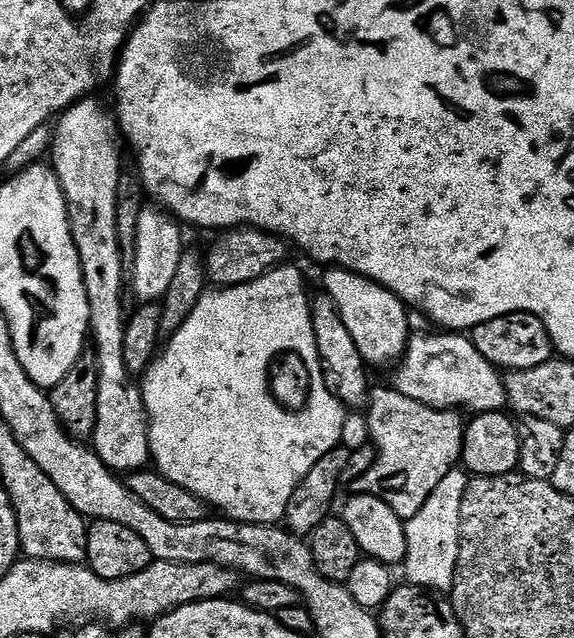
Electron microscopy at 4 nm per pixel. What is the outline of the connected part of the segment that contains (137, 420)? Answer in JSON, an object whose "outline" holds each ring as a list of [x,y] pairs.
{"outline":[[[97,97],[77,100],[73,106],[61,112],[56,120],[51,166],[57,175],[61,192],[65,194],[65,204],[69,210],[71,233],[87,289],[91,347],[97,352],[99,405],[91,447],[110,471],[132,473],[148,468],[151,456],[149,414],[138,380],[128,371],[123,359],[127,311],[125,313],[121,305],[121,290],[127,287],[127,269],[121,260],[115,233],[117,190],[123,174],[123,136],[116,114],[93,98]]]}

